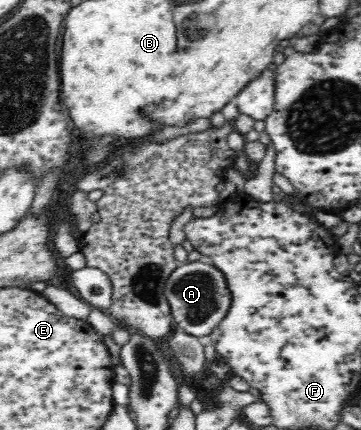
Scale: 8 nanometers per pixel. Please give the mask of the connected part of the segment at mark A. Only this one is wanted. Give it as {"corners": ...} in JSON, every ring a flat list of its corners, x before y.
{"corners":[[202,260,179,264,164,285,164,295,171,310,174,331,183,331,197,338,210,335,228,314,231,306,230,294,222,272,209,262]]}

